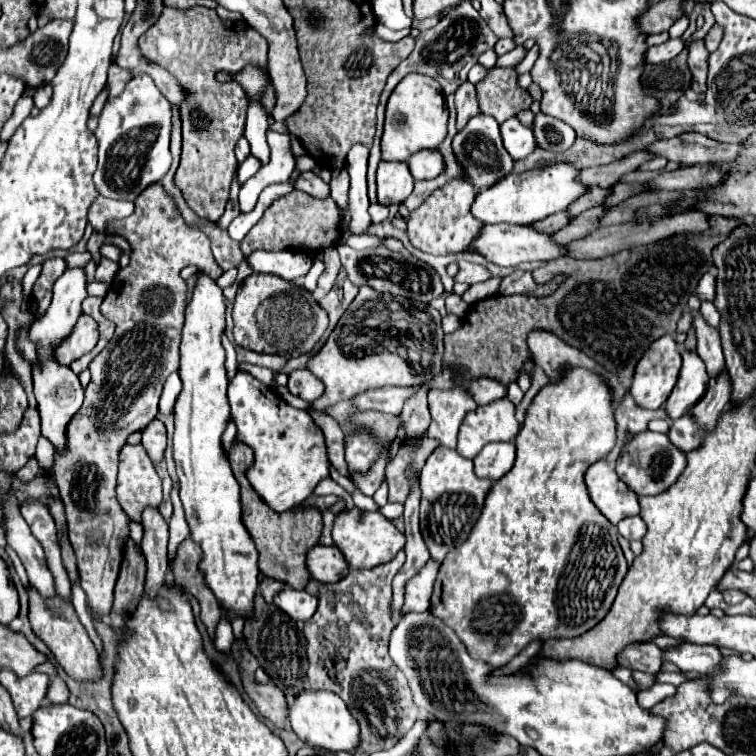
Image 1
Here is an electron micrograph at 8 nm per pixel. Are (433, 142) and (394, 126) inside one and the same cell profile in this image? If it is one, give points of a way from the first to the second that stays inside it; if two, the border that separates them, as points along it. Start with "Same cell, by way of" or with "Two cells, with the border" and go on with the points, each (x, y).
Same cell, by way of (413, 135)

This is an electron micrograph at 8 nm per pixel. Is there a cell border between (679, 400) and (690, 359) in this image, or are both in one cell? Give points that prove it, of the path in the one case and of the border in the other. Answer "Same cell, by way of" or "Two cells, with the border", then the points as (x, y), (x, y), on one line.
Same cell, by way of (689, 392)

